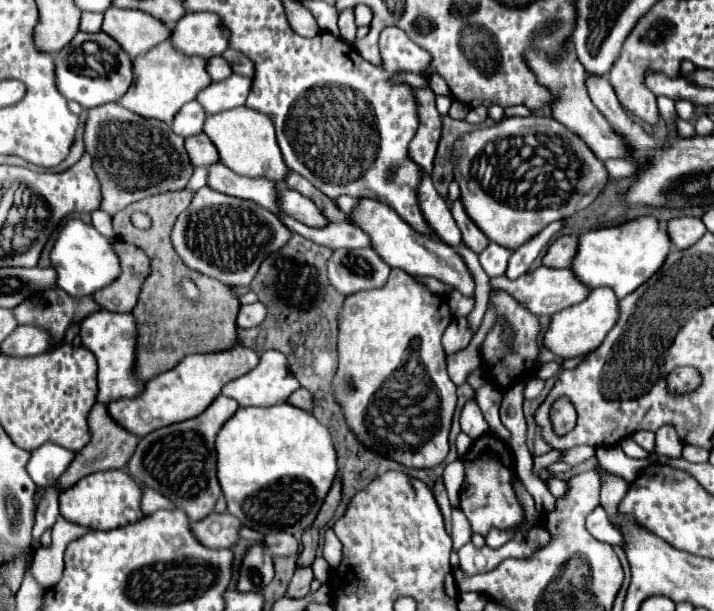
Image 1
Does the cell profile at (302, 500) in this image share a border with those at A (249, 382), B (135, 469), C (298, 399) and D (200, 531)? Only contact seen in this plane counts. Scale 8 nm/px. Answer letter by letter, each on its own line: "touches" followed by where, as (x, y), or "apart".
A: touches (263, 406)
B: touches (216, 453)
C: touches (298, 407)
D: touches (235, 517)

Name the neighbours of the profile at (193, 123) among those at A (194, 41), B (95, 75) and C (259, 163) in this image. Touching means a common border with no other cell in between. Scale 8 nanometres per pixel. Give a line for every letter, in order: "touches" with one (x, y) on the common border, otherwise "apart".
A: apart
B: apart
C: touches (204, 123)

